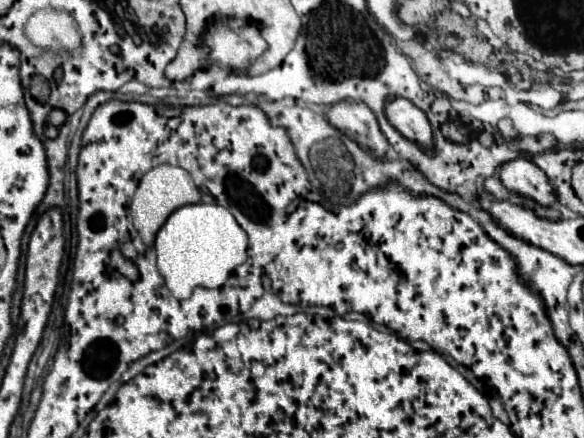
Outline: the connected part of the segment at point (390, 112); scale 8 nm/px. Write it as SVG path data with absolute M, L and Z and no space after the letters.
M393 98L385 104L387 120L409 140L417 142L423 148L433 144L433 130L429 126L427 116L409 100Z

